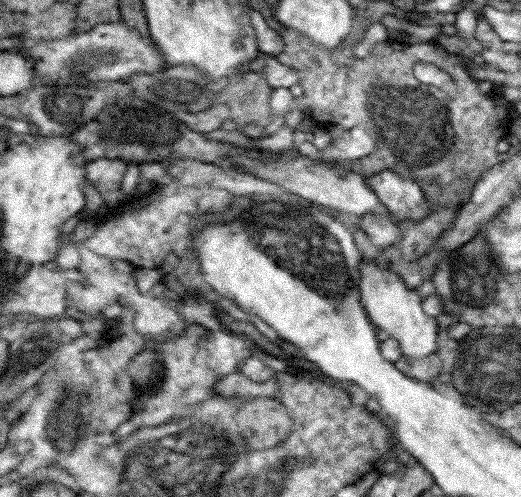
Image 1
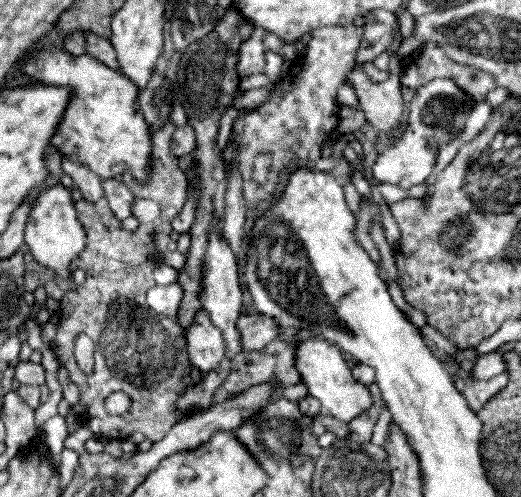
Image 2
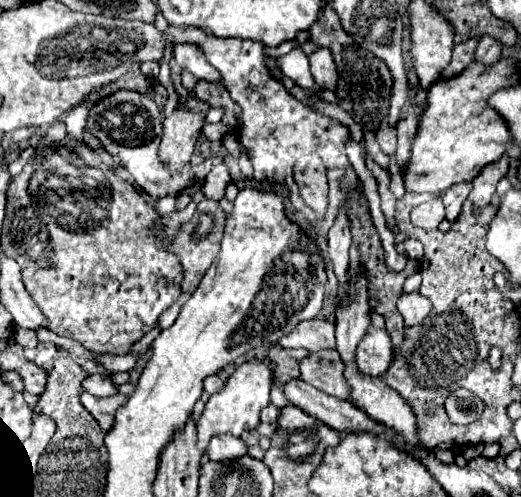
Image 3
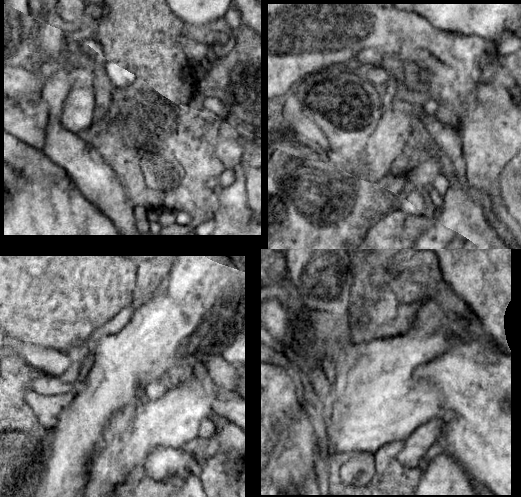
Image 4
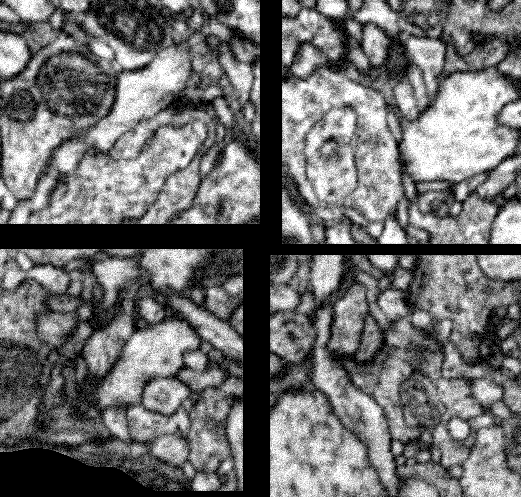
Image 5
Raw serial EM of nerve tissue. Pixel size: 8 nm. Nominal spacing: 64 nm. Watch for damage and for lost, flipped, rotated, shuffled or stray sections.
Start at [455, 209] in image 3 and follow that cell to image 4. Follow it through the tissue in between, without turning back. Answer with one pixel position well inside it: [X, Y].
[388, 452]

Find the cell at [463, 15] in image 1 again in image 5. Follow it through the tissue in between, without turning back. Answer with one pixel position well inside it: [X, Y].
[486, 391]

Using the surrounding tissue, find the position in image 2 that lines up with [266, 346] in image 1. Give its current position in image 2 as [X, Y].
[386, 253]

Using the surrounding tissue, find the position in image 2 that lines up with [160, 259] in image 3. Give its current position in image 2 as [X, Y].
[415, 245]

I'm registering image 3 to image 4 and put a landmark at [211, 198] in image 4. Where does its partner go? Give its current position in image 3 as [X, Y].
[515, 428]

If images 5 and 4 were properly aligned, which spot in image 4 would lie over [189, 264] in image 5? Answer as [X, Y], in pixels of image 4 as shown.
[185, 333]

